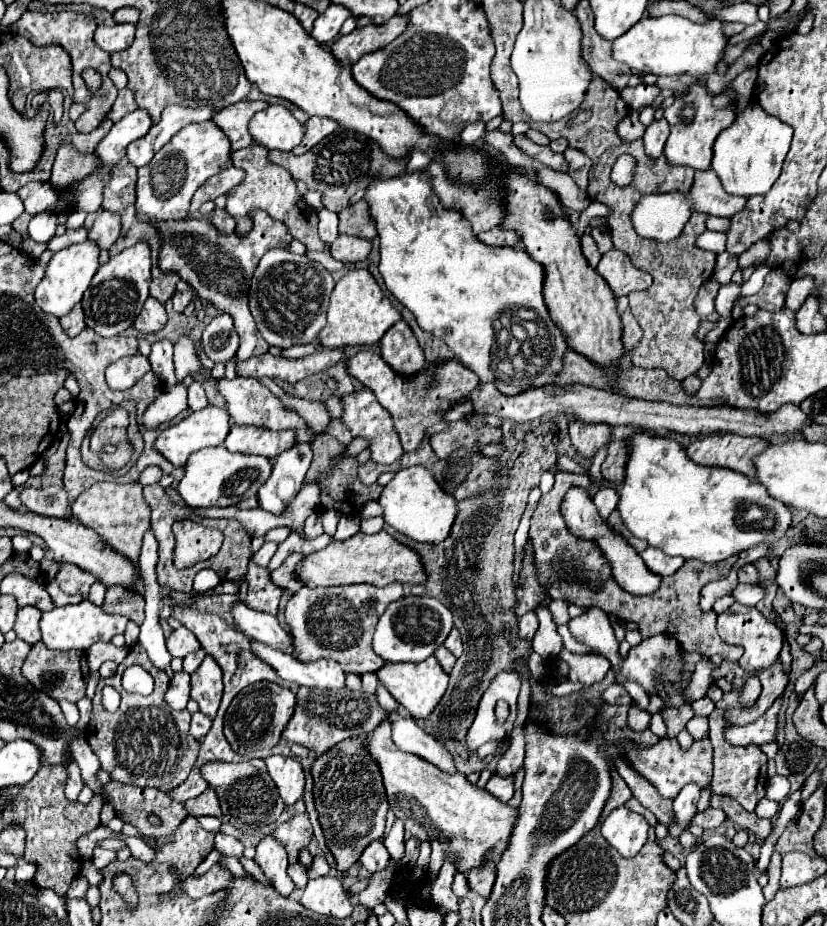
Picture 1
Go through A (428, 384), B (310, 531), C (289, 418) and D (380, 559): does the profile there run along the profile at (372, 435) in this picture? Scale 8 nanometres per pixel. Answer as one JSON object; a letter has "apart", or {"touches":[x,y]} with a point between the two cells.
{"A":{"touches":[389,414]},"B":"apart","C":"apart","D":"apart"}

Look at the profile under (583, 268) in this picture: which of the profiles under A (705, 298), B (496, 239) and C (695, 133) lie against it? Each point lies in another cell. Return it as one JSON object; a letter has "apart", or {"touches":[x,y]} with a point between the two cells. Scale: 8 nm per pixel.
{"A":"apart","B":{"touches":[511,230]},"C":"apart"}

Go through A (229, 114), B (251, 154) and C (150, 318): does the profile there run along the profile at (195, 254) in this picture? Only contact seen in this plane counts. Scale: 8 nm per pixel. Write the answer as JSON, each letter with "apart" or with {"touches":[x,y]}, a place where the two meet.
{"A":"apart","B":{"touches":[271,218]},"C":"apart"}

